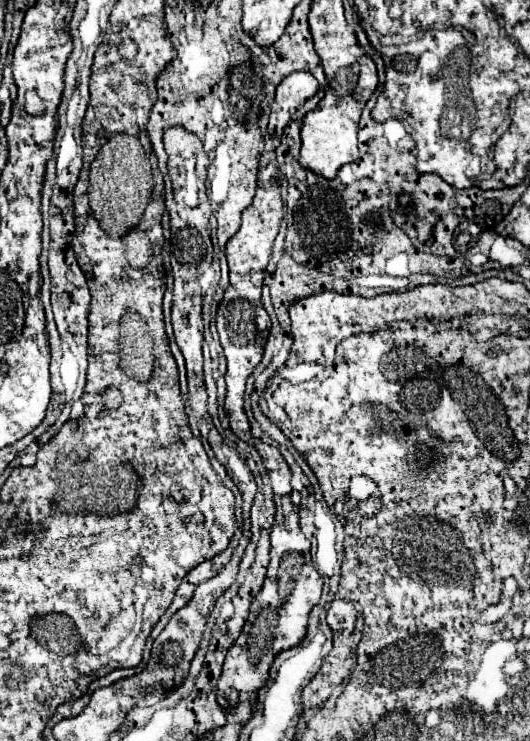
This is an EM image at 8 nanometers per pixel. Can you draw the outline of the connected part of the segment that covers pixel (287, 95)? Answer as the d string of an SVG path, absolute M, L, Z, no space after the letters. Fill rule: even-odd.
M293 72L293 76L285 76L285 80L277 86L275 104L271 106L269 118L269 136L279 138L283 128L291 120L291 114L303 106L305 100L315 96L319 84L311 72Z

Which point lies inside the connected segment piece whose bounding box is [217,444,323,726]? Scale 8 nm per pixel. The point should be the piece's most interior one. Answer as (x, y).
(277, 621)

